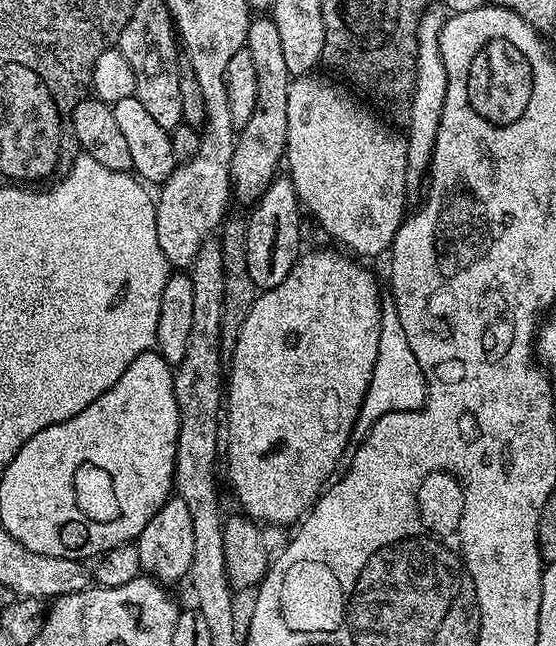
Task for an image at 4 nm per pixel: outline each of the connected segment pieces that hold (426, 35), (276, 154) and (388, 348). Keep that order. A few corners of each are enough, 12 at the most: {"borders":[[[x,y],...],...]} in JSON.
{"borders":[[[443,7],[416,31],[415,94],[406,129],[407,184],[427,177],[446,100]],[[271,15],[248,25],[258,102],[235,139],[235,199],[255,205],[286,160],[286,70]],[[385,303],[378,362],[355,435],[386,414],[423,408],[424,371],[395,303]]]}

